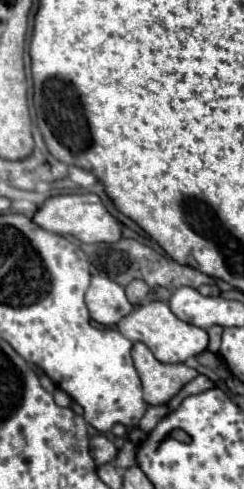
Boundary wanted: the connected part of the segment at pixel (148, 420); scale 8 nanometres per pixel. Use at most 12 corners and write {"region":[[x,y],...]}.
{"region":[[167,403],[147,407],[141,431],[155,429],[167,415]]}

